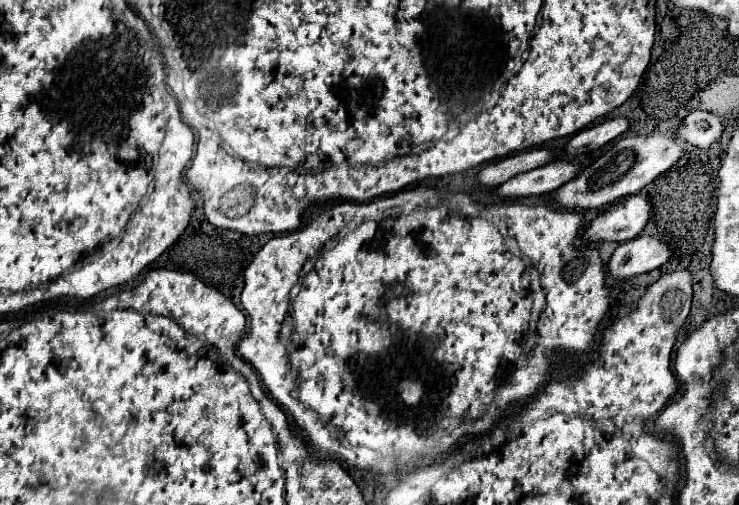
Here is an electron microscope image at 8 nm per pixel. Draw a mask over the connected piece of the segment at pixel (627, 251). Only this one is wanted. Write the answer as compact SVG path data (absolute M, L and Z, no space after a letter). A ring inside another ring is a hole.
M639 235L627 243L621 243L613 251L609 259L609 273L615 279L631 279L635 275L659 269L669 257L671 251L667 243L655 237Z

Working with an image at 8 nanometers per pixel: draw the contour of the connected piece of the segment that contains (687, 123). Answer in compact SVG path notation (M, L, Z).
M691 111L683 119L683 123L673 131L677 141L701 149L711 147L711 143L715 143L721 137L721 133L723 133L721 119L707 111Z

